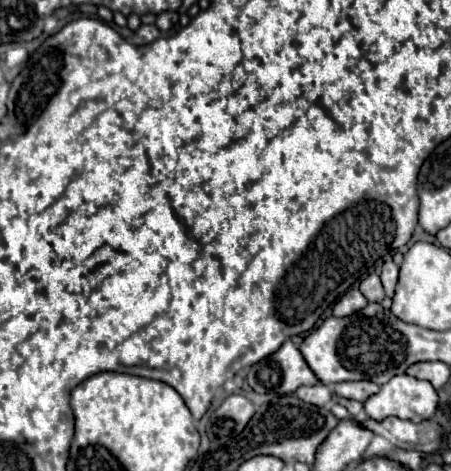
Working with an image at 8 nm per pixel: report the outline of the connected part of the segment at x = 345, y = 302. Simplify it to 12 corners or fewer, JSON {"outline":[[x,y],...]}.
{"outline":[[352,288],[336,302],[334,316],[350,316],[366,302],[358,288]]}

